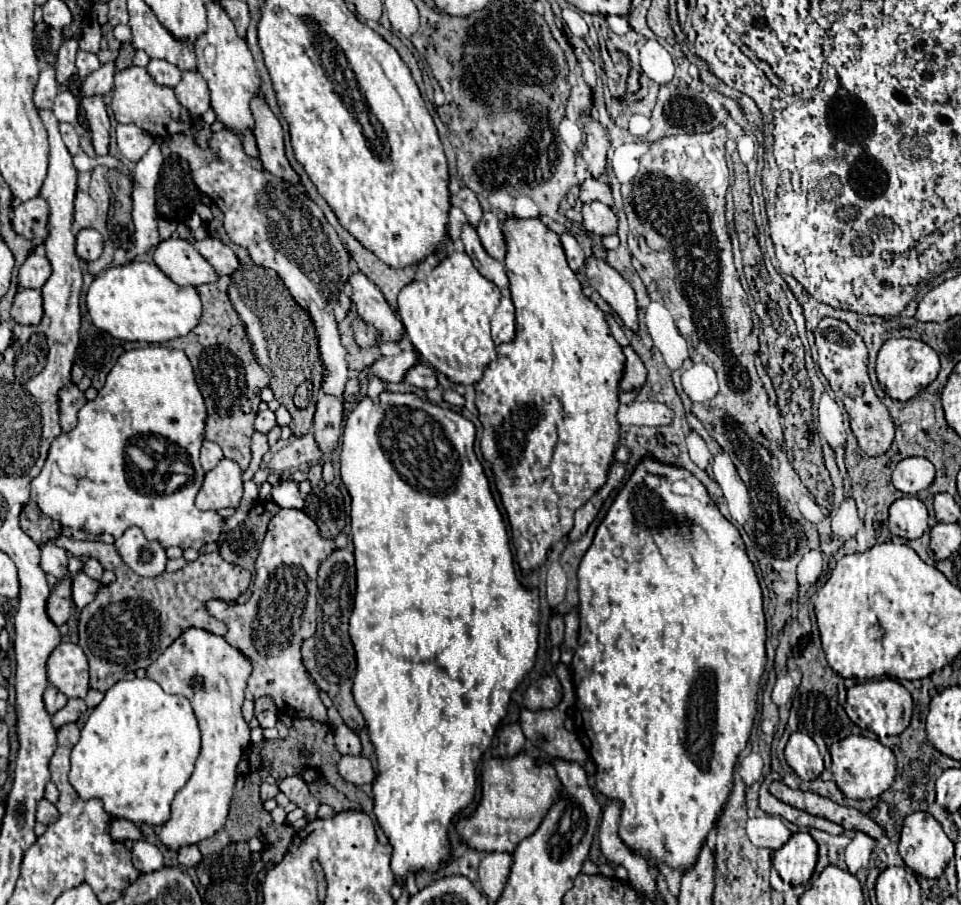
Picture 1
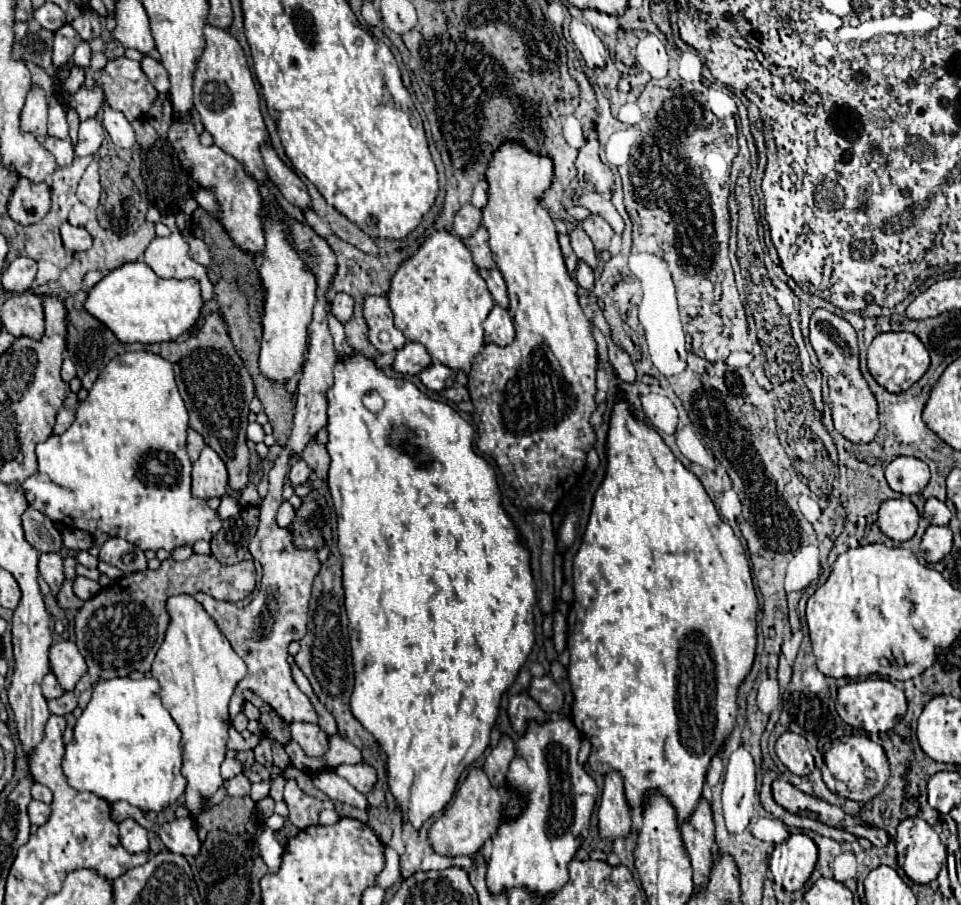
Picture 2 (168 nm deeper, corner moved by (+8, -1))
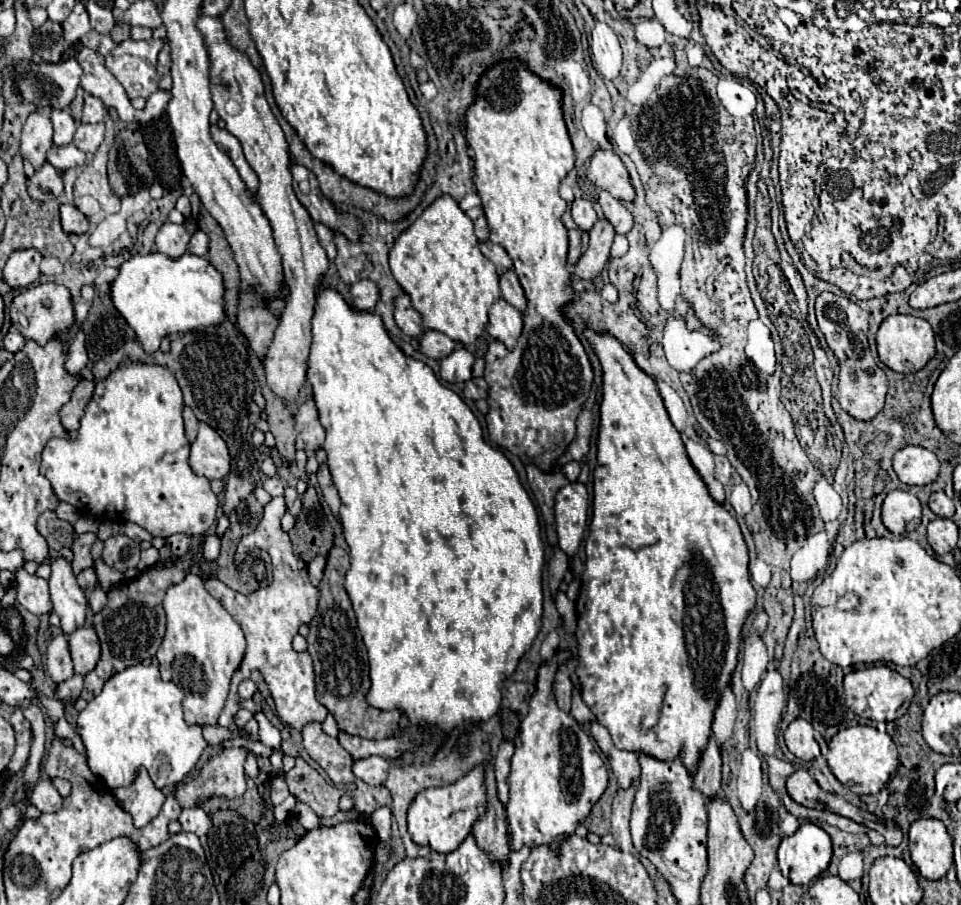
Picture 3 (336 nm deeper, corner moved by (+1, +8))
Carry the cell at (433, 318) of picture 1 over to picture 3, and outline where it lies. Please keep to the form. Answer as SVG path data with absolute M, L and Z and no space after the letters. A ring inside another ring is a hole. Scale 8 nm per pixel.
M450 195L438 197L394 239L390 269L422 315L424 329L436 329L456 343L472 343L488 323L488 307L500 299L498 273L480 253L472 219Z

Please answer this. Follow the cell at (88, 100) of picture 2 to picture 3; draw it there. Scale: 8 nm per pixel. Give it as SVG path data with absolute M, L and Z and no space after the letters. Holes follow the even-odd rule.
M84 95L84 111L82 111L82 123L102 123L106 117L106 107L100 99L94 95Z

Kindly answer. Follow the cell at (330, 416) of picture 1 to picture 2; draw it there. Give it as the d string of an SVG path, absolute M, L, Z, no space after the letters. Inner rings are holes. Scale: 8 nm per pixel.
M317 438L309 440L309 444L305 446L305 450L301 452L301 458L309 464L309 468L313 472L317 472L317 476L321 480L327 478L327 468L329 468L329 454L327 454L327 448L325 444L317 442Z

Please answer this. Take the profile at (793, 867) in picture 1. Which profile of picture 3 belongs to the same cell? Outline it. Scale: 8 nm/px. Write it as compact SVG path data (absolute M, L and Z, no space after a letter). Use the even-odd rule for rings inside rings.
M804 823L800 825L800 829L790 835L790 837L782 837L782 843L778 847L778 863L780 869L786 877L790 877L790 881L794 885L808 885L810 881L814 881L820 873L824 873L830 865L832 859L832 841L830 835L816 823Z

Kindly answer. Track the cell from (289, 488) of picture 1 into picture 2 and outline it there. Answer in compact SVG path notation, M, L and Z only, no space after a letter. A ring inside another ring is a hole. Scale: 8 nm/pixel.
M285 500L285 502L281 504L279 512L277 512L277 524L279 524L279 526L289 526L291 520L293 520L293 516L295 516L295 510L293 510L291 502Z

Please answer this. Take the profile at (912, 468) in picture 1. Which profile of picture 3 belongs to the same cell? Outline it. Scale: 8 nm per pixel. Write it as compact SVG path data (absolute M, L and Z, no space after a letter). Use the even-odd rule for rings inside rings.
M908 445L894 455L894 471L902 483L928 485L938 477L938 457L924 449Z

